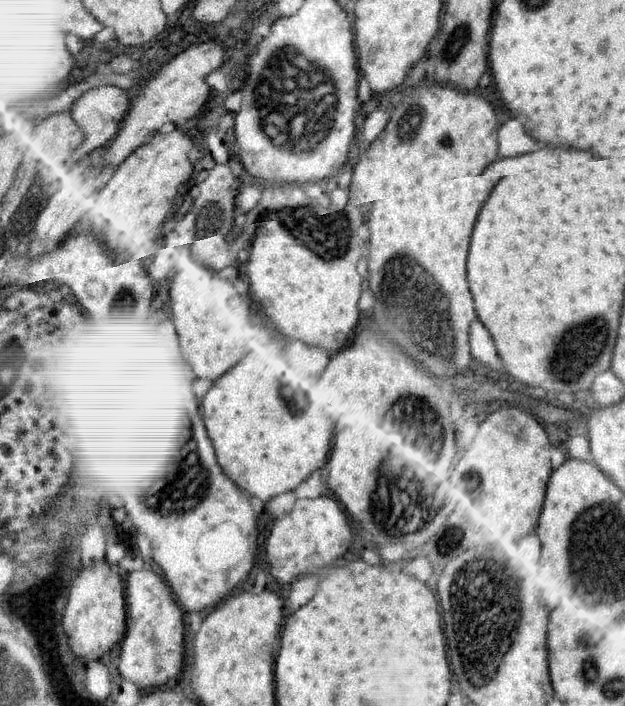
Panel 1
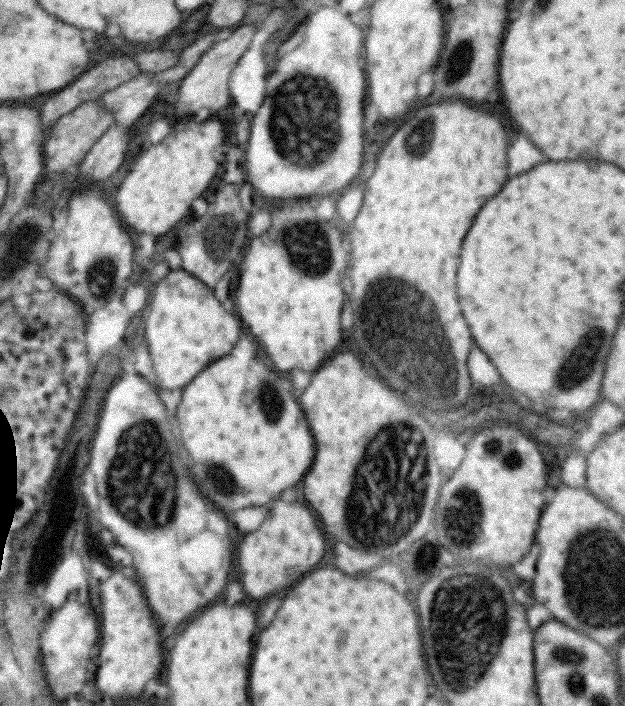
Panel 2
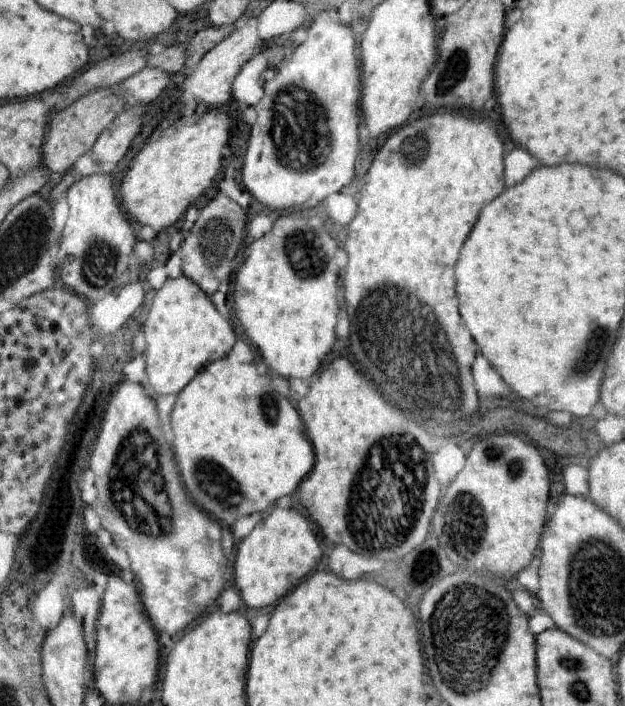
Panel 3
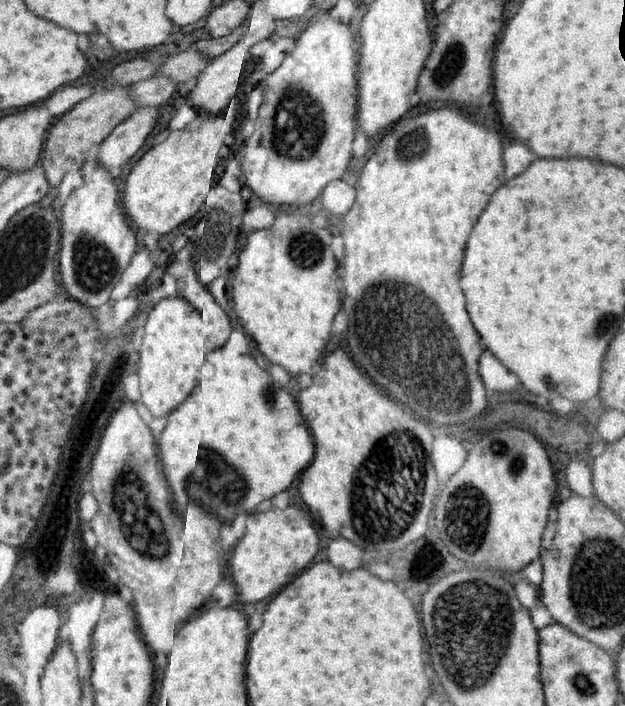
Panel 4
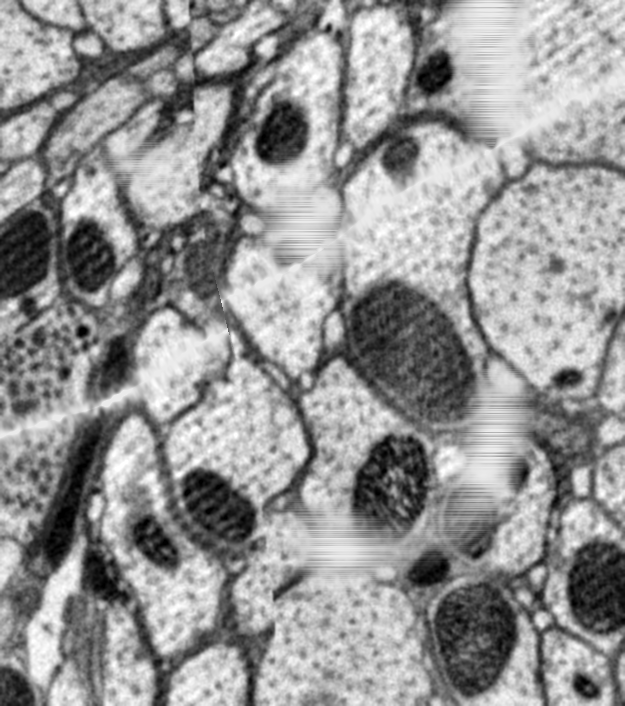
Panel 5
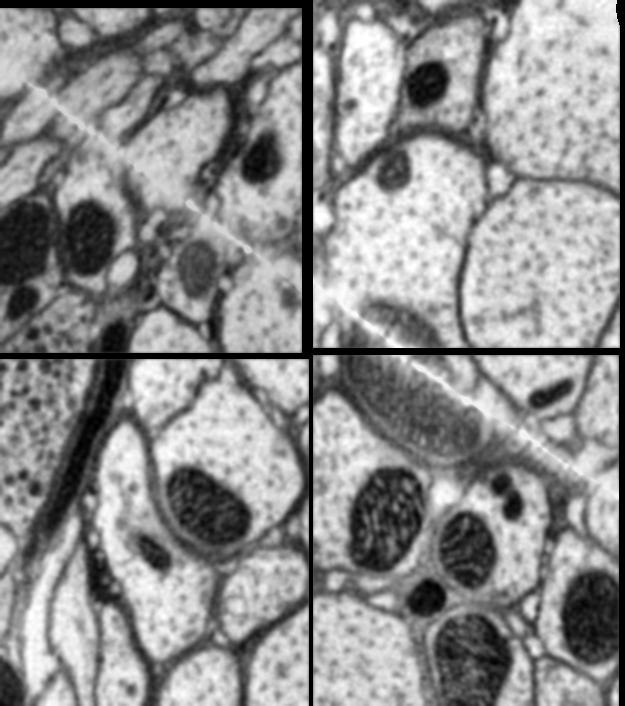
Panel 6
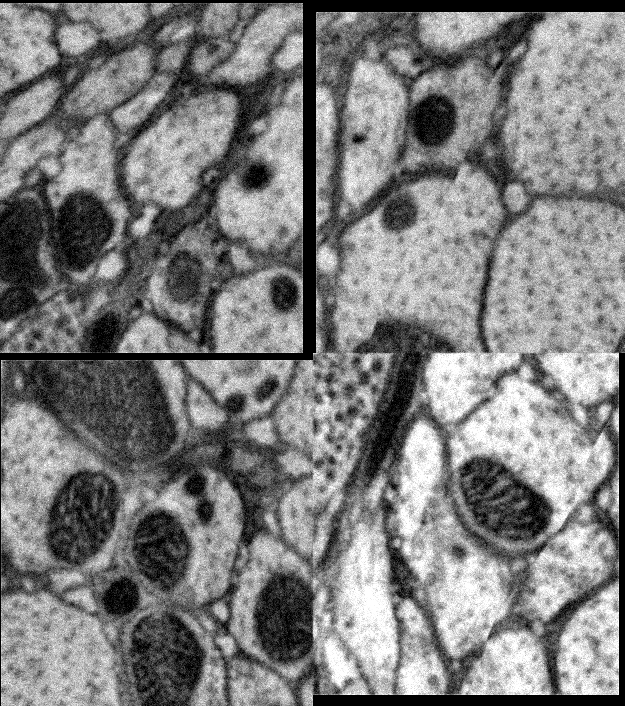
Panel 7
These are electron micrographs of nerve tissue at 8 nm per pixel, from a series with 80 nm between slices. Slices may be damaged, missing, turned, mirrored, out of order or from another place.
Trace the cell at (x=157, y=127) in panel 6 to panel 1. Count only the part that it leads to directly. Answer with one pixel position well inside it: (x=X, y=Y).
(x=129, y=211)

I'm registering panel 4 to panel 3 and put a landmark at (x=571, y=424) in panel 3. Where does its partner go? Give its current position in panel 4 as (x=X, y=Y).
(x=573, y=411)

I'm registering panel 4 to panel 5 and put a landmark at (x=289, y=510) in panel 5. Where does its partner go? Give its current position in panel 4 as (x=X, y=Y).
(x=288, y=514)

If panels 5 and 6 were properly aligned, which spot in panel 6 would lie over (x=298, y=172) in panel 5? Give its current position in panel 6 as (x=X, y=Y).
(x=289, y=190)

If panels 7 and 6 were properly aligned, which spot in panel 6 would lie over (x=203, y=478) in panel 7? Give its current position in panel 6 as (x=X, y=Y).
(x=508, y=485)

